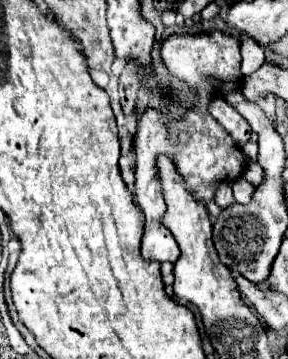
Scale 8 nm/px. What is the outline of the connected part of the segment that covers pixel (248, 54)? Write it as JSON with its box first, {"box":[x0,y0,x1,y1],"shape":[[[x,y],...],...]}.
{"box":[240,36,266,76],"shape":[[[242,36],[240,42],[242,42],[242,74],[250,76],[266,62],[264,48],[254,44],[254,40],[248,40],[248,36]]]}

